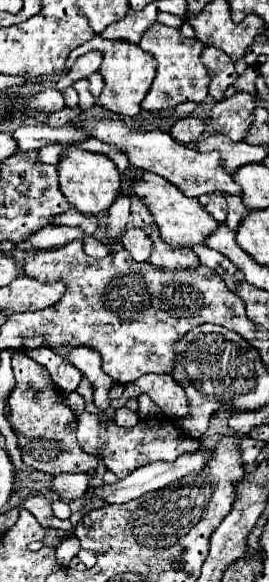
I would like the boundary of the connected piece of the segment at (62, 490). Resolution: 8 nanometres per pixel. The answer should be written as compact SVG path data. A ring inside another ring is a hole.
M59 474L51 478L51 488L63 500L81 498L87 490L87 484L89 484L89 476L83 476L83 474Z

